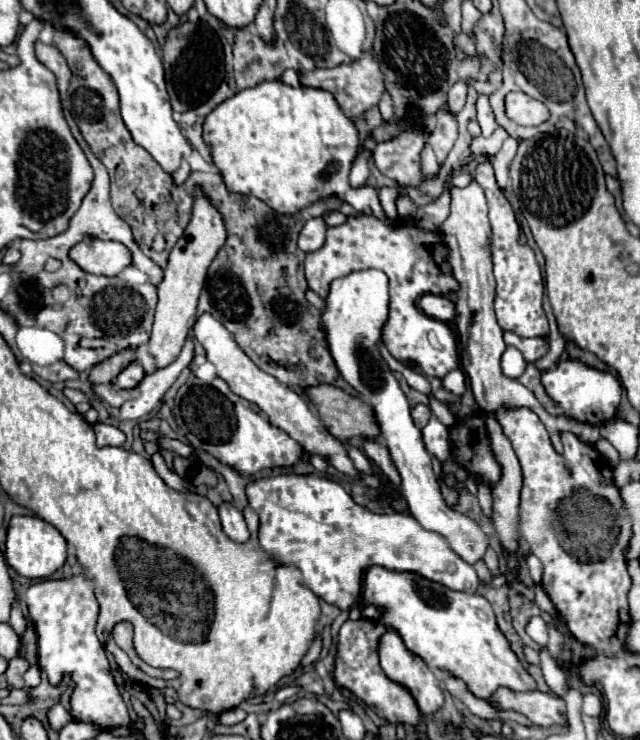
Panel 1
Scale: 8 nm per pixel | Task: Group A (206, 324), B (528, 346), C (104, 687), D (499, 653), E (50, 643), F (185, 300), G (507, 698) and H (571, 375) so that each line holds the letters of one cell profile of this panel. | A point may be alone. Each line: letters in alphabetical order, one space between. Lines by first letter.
A
B
C E
D
F
G
H

